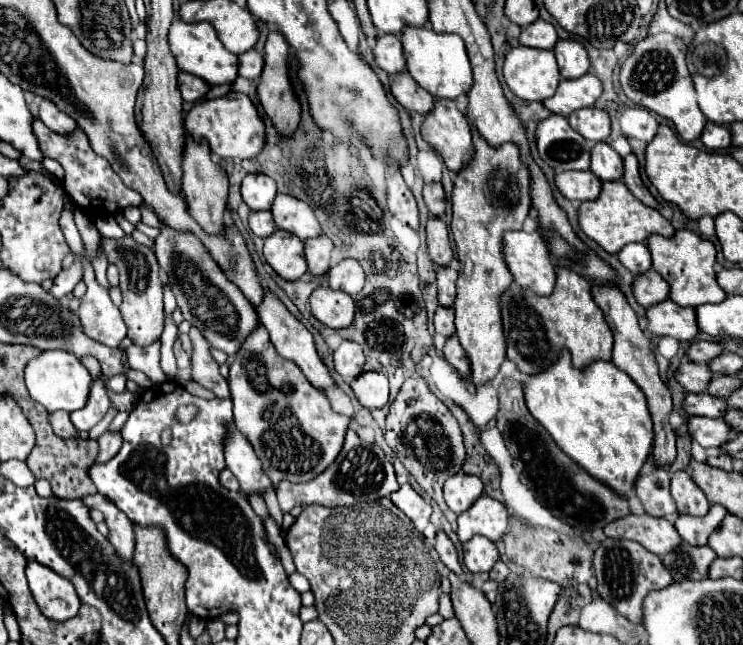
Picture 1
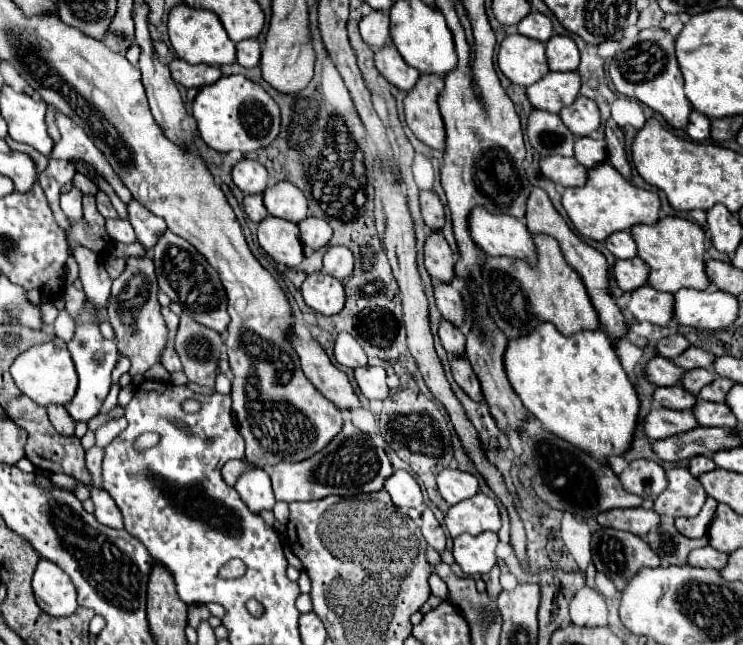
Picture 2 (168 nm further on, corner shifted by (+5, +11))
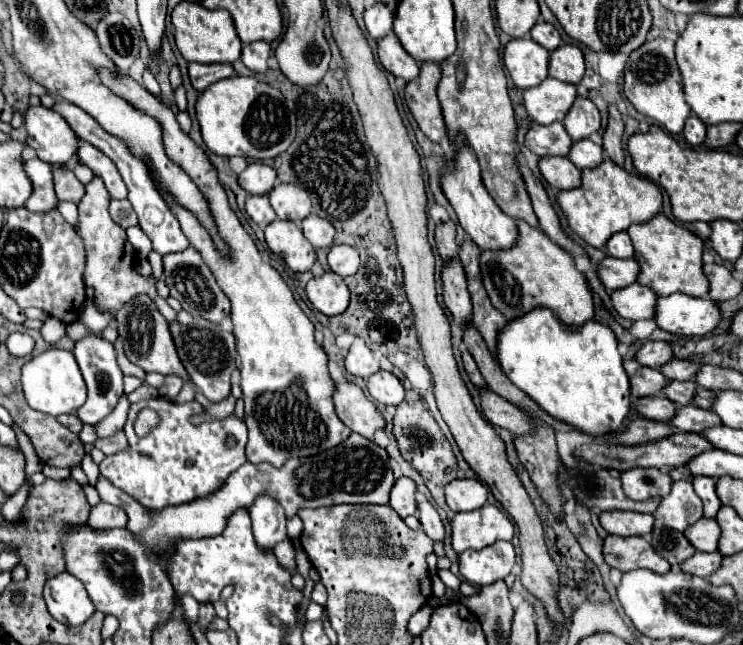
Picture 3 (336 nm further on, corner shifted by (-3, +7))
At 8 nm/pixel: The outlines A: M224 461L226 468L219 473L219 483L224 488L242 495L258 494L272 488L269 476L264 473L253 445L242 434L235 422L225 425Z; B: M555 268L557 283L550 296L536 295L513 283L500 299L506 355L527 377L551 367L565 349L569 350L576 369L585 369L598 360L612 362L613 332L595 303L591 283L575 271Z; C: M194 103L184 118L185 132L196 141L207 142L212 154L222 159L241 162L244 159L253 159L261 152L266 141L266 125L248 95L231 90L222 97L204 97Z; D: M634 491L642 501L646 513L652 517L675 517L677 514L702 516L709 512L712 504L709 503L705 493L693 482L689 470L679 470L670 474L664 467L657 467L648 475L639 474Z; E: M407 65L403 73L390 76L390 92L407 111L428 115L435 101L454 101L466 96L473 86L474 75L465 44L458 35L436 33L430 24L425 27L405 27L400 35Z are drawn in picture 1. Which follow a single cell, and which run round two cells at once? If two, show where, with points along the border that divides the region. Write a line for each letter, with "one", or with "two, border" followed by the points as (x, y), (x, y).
A: two, border (225, 468), (237, 480), (240, 491)
B: one
C: one
D: two, border (671, 474), (669, 476), (669, 491), (676, 504), (678, 513)
E: two, border (407, 70), (408, 74), (436, 99)

